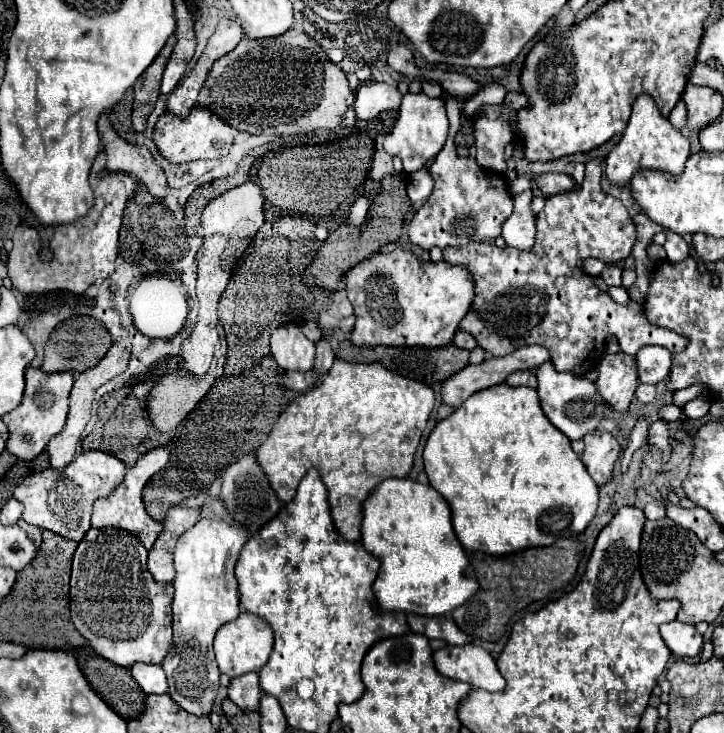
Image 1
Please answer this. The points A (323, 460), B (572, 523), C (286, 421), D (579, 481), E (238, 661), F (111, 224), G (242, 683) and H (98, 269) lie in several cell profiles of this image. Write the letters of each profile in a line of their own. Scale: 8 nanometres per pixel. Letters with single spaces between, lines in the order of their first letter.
A C
B D
E
F H
G

